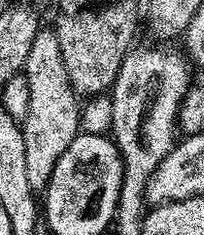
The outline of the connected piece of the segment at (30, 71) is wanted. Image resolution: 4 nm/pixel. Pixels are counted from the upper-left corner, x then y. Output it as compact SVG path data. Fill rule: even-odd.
M56 29L38 30L35 41L31 43L31 52L27 52L23 73L27 88L31 91L27 116L21 122L23 149L27 156L27 181L31 183L34 192L41 192L51 180L51 172L55 172L59 156L67 152L71 140L75 140L75 136L82 129L81 106L77 103L79 95L67 76L63 52L59 52Z

